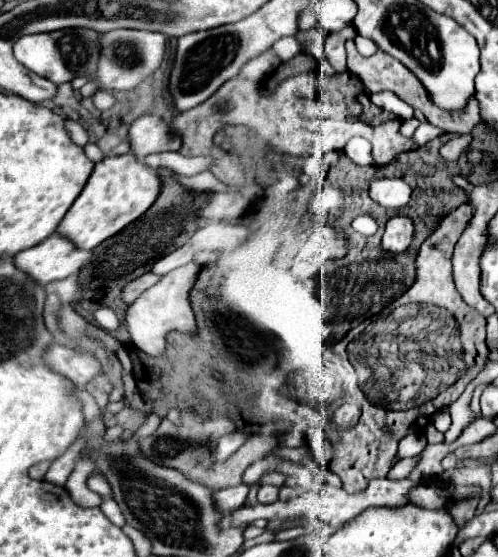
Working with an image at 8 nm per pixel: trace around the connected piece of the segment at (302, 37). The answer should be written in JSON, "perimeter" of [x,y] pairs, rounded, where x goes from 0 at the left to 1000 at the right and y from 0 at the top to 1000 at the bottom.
{"perimeter":[[[629,48],[624,56],[600,56],[592,63],[592,70],[600,74],[600,81],[612,84],[612,92],[620,88],[620,95],[633,102],[645,131],[669,136],[675,129],[659,111],[651,95],[651,77],[657,63],[661,63],[657,56],[641,56],[641,48]]]}

